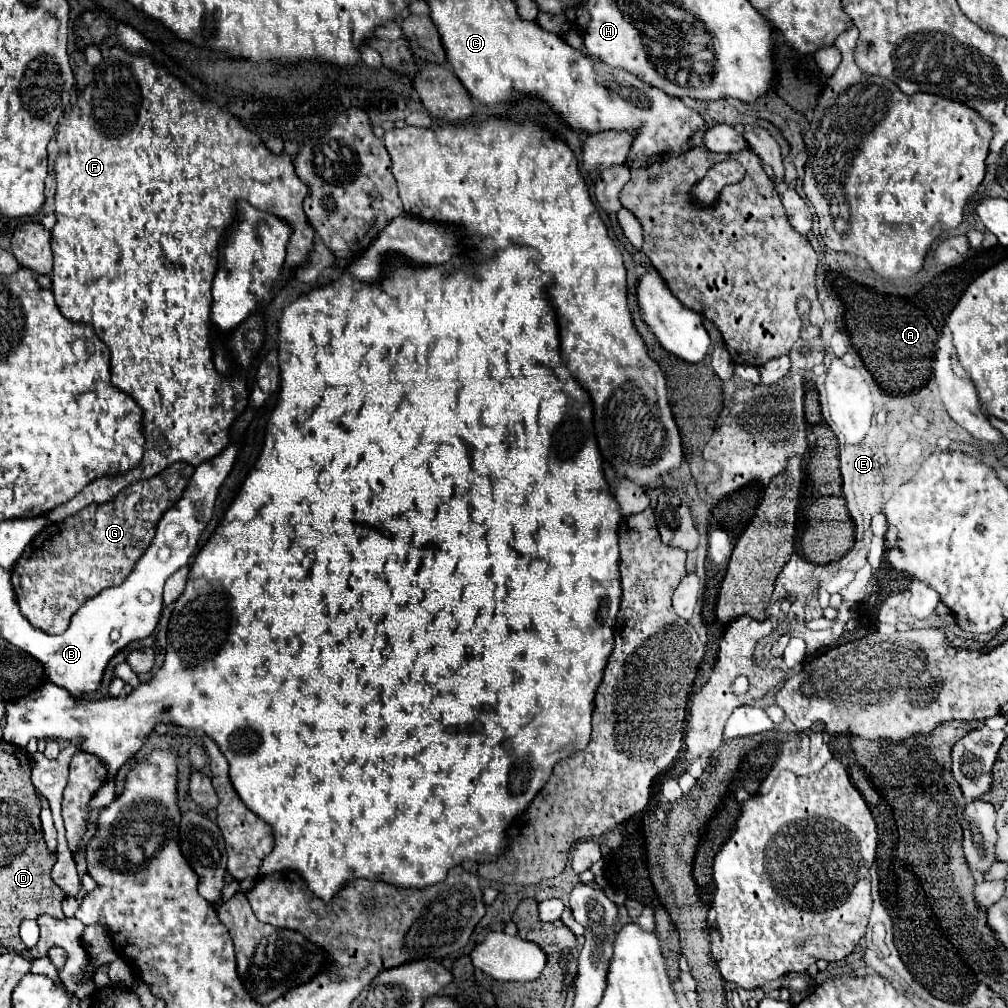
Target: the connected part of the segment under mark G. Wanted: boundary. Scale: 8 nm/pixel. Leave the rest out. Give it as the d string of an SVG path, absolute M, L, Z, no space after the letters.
M174 463L150 479L140 479L124 487L112 501L90 503L76 515L70 515L52 527L46 527L26 547L24 555L16 561L12 569L12 587L16 593L16 601L22 615L30 621L30 625L48 635L58 635L68 627L70 617L80 609L84 601L98 595L106 587L120 585L126 579L126 573L130 573L130 567L134 567L134 561L144 553L146 545L150 545L150 541L154 539L154 529L162 513L170 509L182 497L192 473L194 473L194 467L186 463Z

